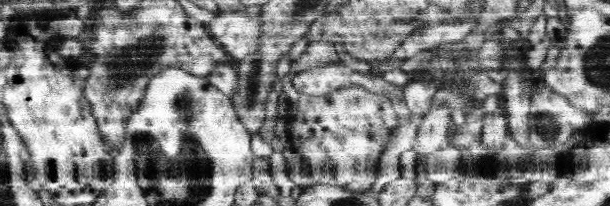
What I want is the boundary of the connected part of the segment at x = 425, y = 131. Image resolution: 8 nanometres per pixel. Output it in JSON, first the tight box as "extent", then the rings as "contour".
{"extent":[411,106,451,157],"contour":[[[438,106],[424,115],[416,125],[411,151],[417,157],[426,157],[429,153],[435,153],[445,147],[450,122],[451,113],[447,106]]]}

